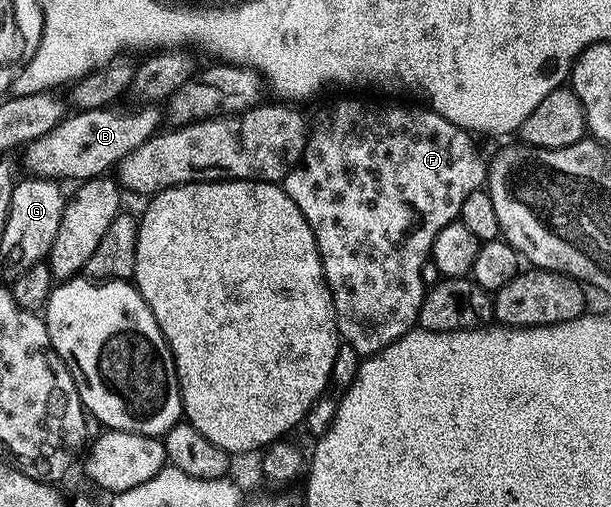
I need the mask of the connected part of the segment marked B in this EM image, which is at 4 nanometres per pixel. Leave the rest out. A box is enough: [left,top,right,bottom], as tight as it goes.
[23,106,157,182]

